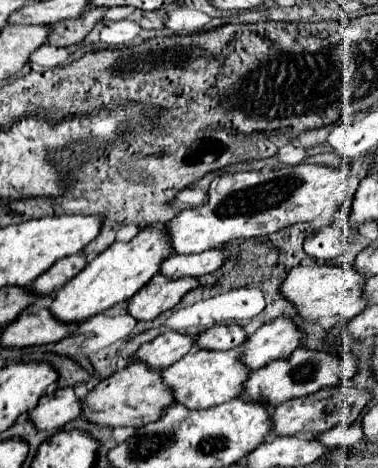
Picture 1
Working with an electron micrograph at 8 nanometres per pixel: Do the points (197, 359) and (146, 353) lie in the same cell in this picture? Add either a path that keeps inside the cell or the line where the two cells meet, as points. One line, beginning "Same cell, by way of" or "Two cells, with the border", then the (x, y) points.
Two cells, with the border (163, 371), (166, 368), (169, 368), (172, 364), (175, 364), (179, 359), (182, 359), (184, 356), (187, 356), (196, 346)

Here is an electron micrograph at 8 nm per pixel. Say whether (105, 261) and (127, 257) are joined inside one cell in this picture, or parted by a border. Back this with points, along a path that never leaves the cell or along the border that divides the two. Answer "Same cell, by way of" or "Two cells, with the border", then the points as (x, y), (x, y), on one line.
Same cell, by way of (116, 262)

